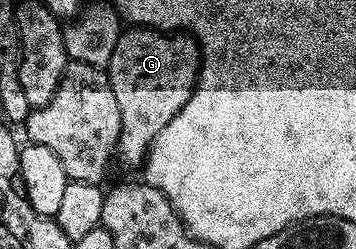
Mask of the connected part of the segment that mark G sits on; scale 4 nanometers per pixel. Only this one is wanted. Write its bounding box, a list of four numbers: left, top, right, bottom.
[108,27,202,166]

